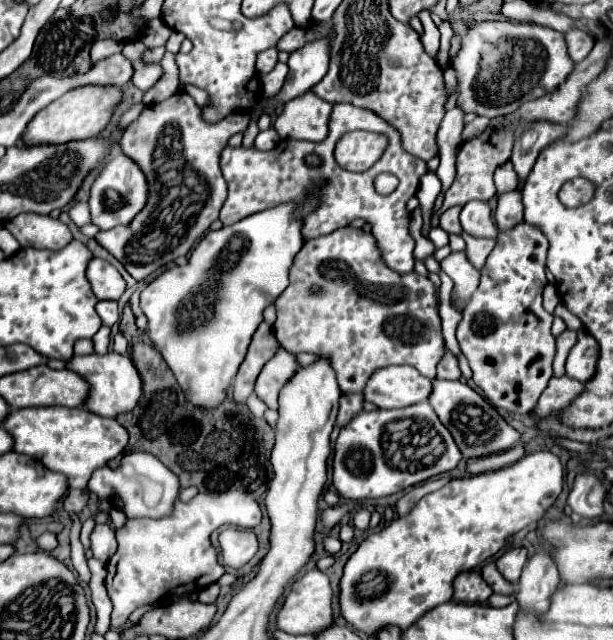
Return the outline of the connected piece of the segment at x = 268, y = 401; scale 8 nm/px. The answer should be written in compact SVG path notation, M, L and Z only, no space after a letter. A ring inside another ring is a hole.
M280 346L278 354L266 362L258 380L256 380L256 396L272 410L278 410L278 396L286 382L300 368L296 354L288 354L284 346Z

